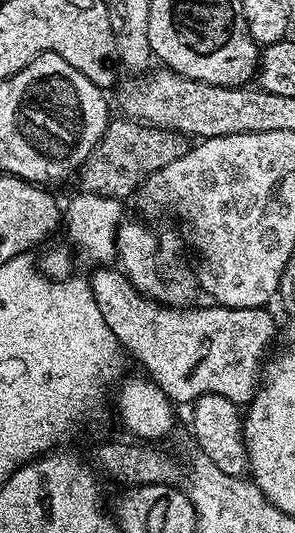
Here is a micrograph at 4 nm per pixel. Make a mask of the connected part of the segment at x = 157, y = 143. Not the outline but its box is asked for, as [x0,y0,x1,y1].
[78,116,190,198]

